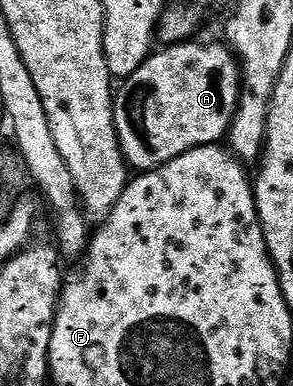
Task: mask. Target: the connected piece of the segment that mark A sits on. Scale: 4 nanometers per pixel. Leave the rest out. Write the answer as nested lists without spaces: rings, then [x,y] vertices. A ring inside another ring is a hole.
[[[183,43],[151,52],[146,62],[117,86],[114,126],[127,166],[149,171],[205,145],[218,145],[229,134],[242,95],[238,58],[225,44]]]

